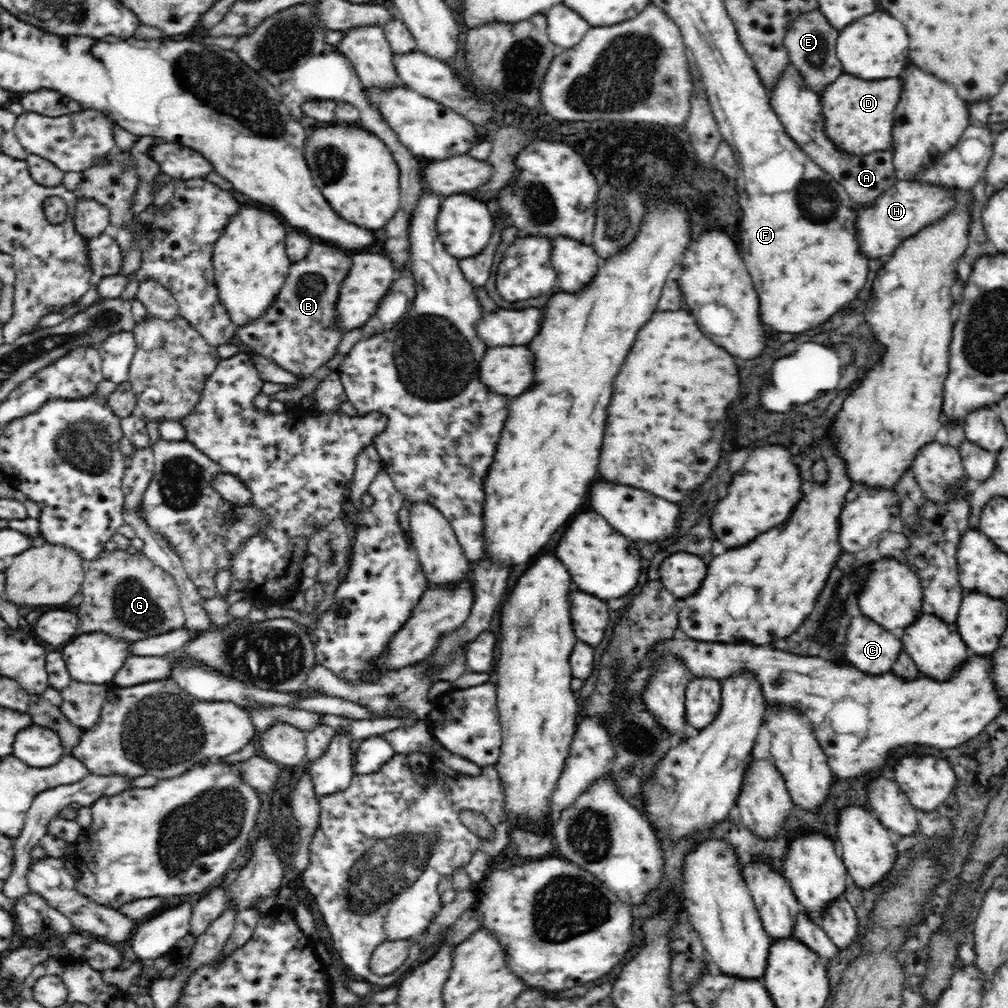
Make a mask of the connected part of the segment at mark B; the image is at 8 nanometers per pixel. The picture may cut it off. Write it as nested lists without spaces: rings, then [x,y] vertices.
[[[314,244],[312,250],[303,259],[291,264],[288,277],[269,309],[259,319],[241,326],[236,335],[243,344],[252,348],[255,354],[274,361],[292,374],[301,374],[305,378],[314,374],[324,362],[328,362],[338,352],[336,348],[343,336],[336,329],[336,300],[338,300],[340,284],[348,276],[351,265],[351,254],[346,254],[344,250]]]

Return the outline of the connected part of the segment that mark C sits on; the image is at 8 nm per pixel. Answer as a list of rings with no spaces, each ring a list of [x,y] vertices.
[[[862,614],[854,616],[846,630],[844,656],[852,666],[862,672],[890,672],[900,654],[900,648],[902,642],[894,634],[876,626],[876,622],[868,622],[868,618]]]

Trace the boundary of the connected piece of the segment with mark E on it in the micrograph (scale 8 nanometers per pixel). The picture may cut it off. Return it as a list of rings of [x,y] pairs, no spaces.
[[[810,10],[806,14],[800,14],[794,18],[787,27],[787,34],[784,36],[784,48],[788,53],[790,62],[797,67],[803,81],[813,92],[821,92],[828,84],[832,84],[842,74],[840,59],[836,57],[836,40],[839,30],[836,30],[824,13],[818,10]]]

